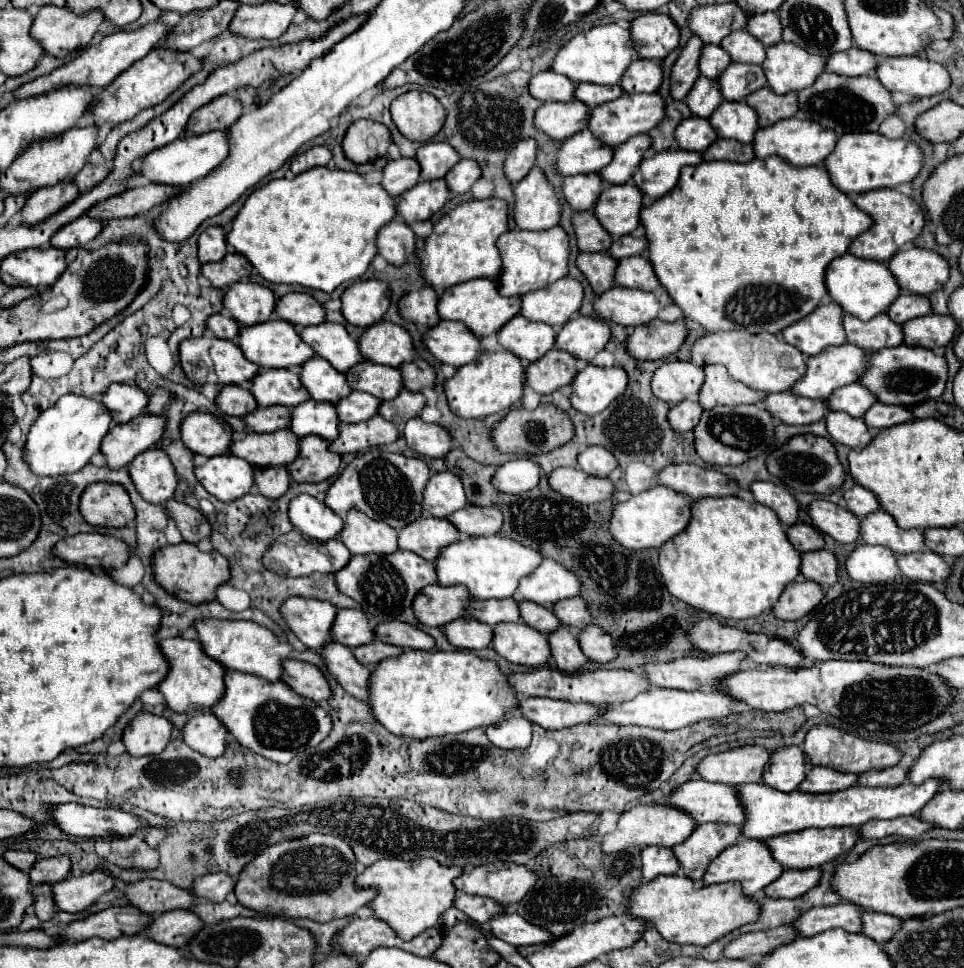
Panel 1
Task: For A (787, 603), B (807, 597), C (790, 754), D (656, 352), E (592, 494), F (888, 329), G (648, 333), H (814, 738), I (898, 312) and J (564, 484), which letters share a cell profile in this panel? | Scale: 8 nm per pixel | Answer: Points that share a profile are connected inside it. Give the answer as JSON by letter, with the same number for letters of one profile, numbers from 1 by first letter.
{"A":1,"B":1,"C":2,"D":3,"E":4,"F":5,"G":3,"H":6,"I":7,"J":4}

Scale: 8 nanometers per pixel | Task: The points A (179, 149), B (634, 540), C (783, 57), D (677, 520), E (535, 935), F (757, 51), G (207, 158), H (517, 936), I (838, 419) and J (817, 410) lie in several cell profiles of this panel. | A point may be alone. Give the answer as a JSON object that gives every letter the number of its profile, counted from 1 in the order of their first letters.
{"A":1,"B":2,"C":3,"D":2,"E":4,"F":5,"G":1,"H":4,"I":6,"J":7}

